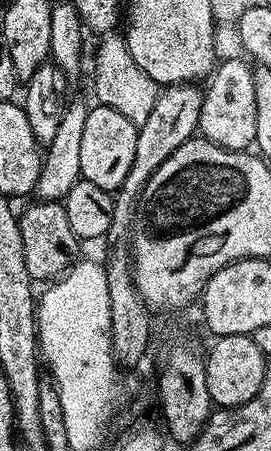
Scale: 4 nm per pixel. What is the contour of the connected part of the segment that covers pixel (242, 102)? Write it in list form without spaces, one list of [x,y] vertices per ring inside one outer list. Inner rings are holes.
[[[244,57],[241,58],[229,58],[226,62],[221,60],[216,63],[207,79],[209,87],[204,87],[201,95],[197,128],[205,141],[214,142],[224,150],[245,152],[255,143],[255,84],[254,67]]]

